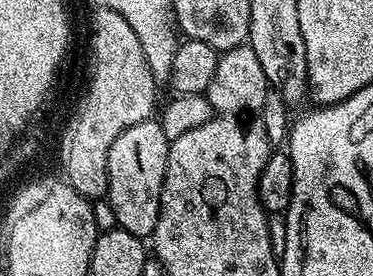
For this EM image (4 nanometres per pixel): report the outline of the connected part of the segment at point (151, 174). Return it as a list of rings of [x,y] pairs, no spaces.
[[[145,121],[120,132],[120,136],[112,140],[112,148],[108,148],[106,161],[108,172],[106,193],[115,223],[139,240],[149,239],[153,235],[155,221],[158,219],[166,157],[170,151],[170,142],[150,125],[149,121]]]

